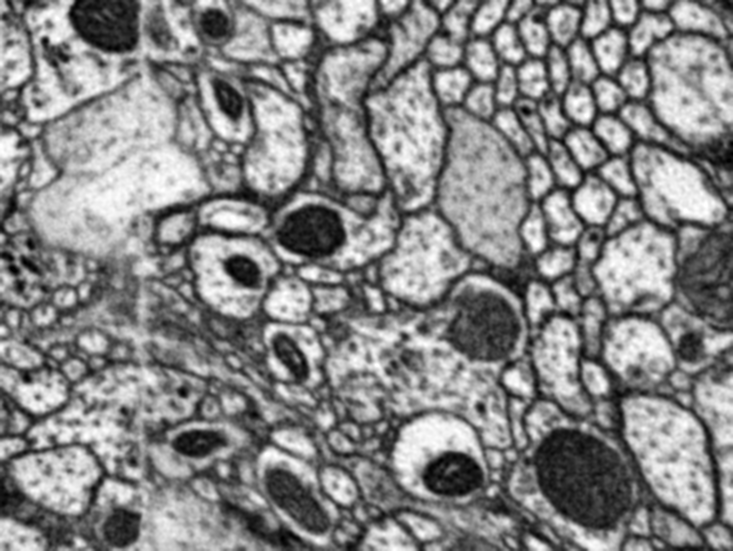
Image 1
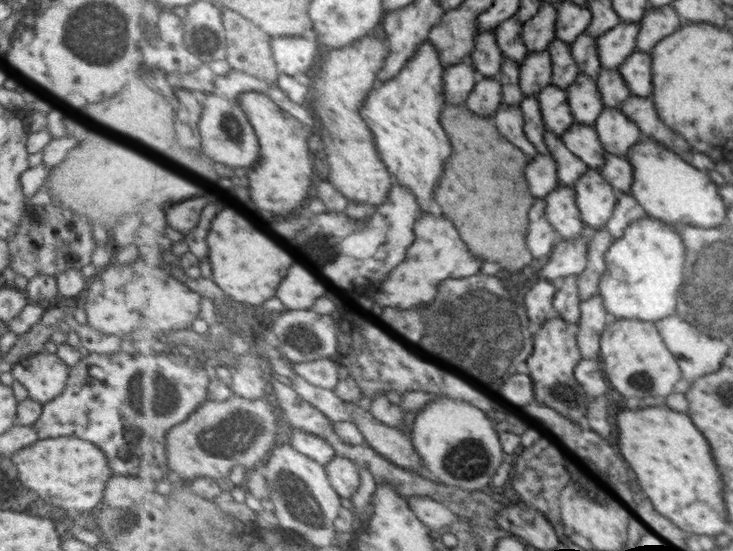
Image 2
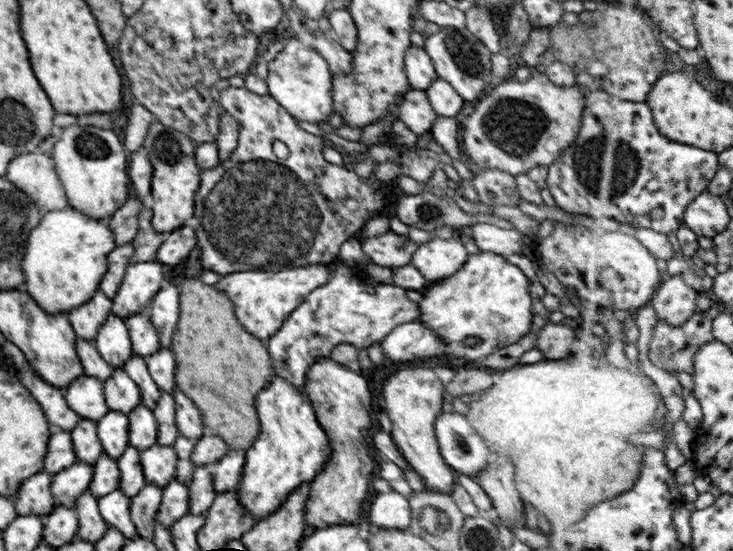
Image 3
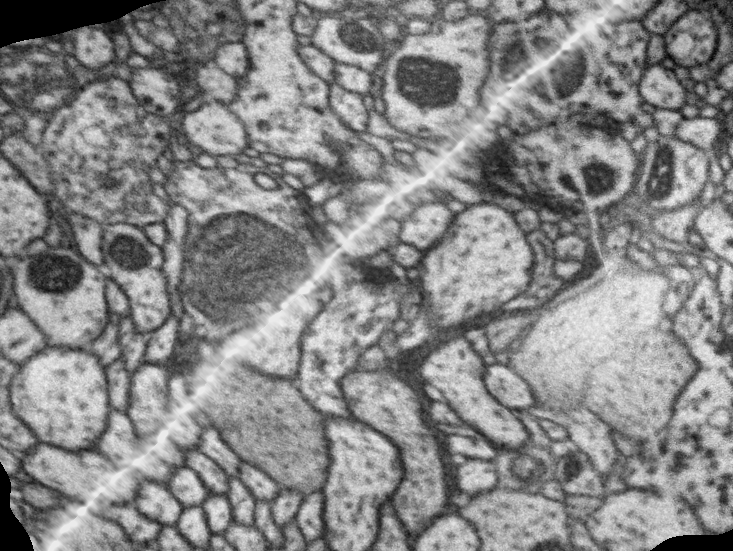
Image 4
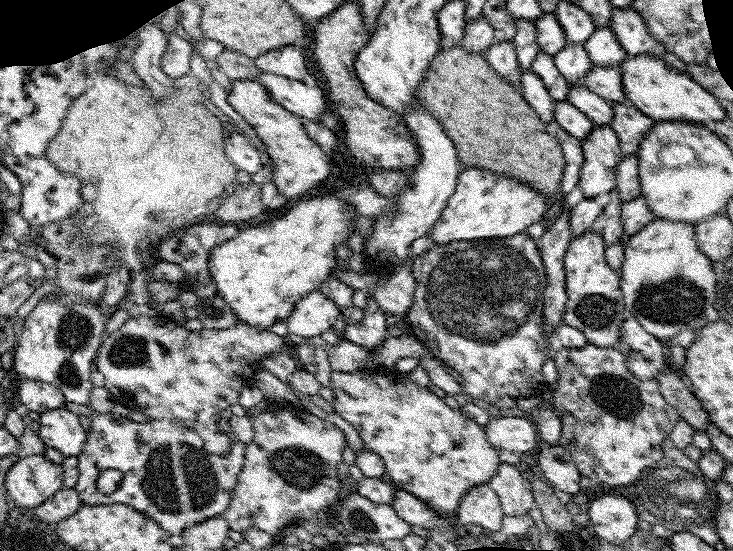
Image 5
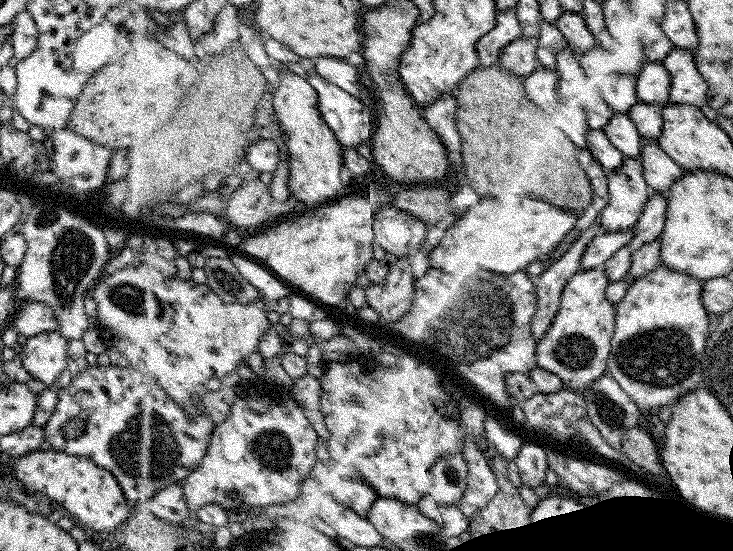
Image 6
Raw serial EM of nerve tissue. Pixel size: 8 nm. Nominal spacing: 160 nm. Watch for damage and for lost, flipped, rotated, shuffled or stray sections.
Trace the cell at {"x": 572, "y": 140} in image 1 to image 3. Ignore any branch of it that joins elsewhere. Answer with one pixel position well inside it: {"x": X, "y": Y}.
{"x": 120, "y": 394}

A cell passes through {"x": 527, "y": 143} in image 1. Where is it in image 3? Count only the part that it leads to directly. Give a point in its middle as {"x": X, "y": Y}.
{"x": 188, "y": 421}

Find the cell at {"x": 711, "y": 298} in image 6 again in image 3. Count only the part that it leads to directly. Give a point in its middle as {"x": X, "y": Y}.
{"x": 34, "y": 173}

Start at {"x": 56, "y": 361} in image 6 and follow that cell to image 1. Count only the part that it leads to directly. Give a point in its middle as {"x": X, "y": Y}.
{"x": 41, "y": 392}

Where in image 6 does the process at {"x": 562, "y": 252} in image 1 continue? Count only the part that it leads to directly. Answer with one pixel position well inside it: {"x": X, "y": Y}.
{"x": 629, "y": 195}

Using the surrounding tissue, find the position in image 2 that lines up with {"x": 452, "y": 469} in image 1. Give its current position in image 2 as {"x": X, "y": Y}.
{"x": 462, "y": 455}

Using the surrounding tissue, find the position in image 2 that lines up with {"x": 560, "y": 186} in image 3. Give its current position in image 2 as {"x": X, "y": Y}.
{"x": 192, "y": 380}

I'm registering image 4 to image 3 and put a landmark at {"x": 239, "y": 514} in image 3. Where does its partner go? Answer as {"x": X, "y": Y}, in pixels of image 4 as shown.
{"x": 349, "y": 540}

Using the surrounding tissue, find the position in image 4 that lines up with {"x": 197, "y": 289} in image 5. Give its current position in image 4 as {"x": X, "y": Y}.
{"x": 539, "y": 244}

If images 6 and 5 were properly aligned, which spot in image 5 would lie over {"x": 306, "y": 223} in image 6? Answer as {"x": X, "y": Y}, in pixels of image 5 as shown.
{"x": 297, "y": 210}

